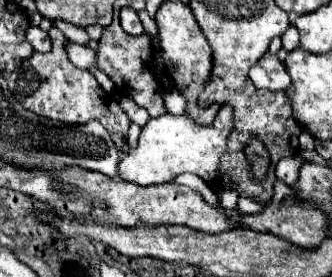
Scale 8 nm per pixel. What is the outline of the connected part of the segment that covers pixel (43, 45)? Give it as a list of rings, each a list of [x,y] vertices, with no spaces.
[[[30,26],[26,38],[28,38],[28,44],[30,44],[36,52],[48,52],[48,50],[50,50],[50,38],[48,38],[48,32],[40,30],[38,26]]]

